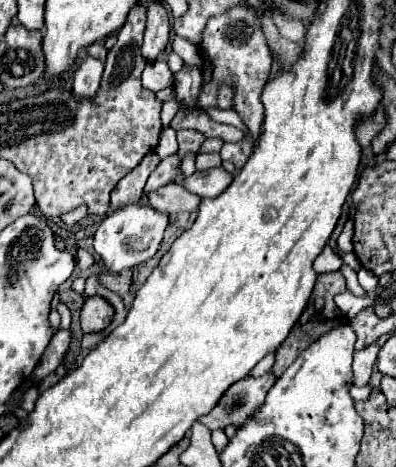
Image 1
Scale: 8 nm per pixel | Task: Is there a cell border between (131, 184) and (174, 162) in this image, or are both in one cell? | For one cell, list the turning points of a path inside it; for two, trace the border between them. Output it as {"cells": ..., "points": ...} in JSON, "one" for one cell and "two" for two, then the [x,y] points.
{"cells":"two","points":[[145,194],[144,189],[147,180],[149,179],[151,172],[155,170],[155,168],[159,165],[159,162],[162,159]]}

